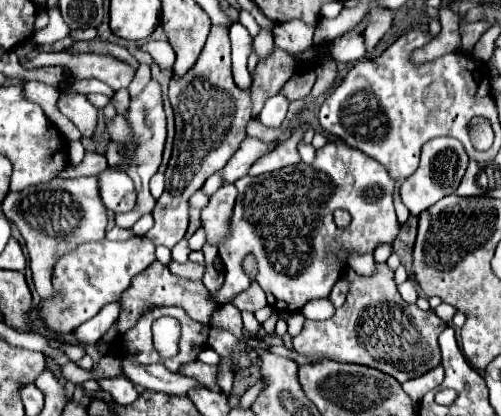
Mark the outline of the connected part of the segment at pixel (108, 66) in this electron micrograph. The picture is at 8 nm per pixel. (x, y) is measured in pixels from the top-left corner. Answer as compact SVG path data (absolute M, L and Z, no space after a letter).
M39 54L35 58L19 58L25 68L39 68L39 66L67 66L75 78L97 78L109 84L113 90L127 88L135 76L135 68L117 60L109 54Z

